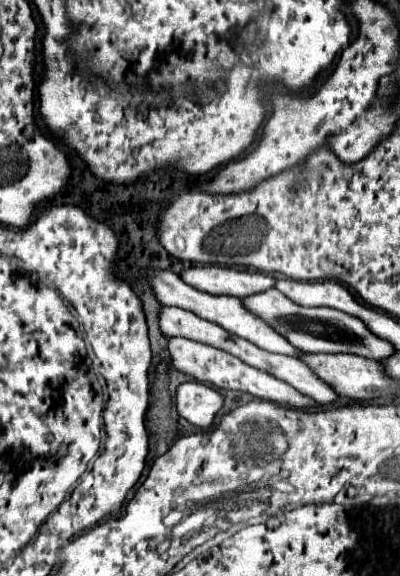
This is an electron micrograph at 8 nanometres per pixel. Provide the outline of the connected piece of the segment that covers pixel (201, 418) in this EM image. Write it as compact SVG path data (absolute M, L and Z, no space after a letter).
M186 381L178 387L178 415L196 427L210 429L222 405L224 397L204 383Z

